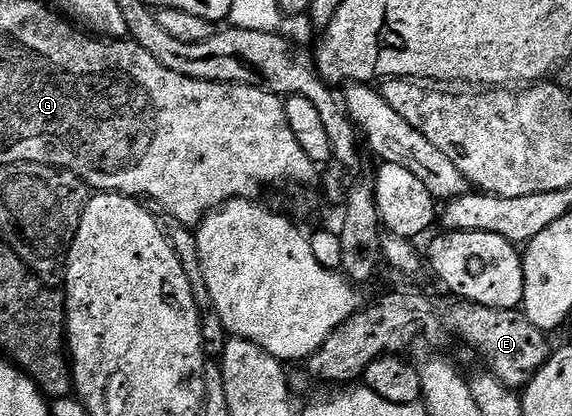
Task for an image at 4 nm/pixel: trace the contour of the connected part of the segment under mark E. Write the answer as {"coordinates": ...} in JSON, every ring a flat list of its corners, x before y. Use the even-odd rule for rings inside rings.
{"coordinates":[[389,293,366,309,358,308,333,331,327,343,308,357,309,373,321,381,334,381,337,387,360,382,375,359,404,354,421,332,433,341,449,341,452,337,466,341,485,360,484,368,514,391,529,384,551,352,550,338,516,309,483,307,452,295,432,301,421,293]]}

